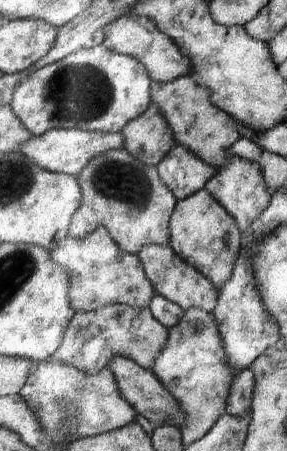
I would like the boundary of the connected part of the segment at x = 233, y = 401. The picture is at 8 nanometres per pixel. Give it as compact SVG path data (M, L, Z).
M245 368L245 370L235 373L232 378L231 394L228 396L227 412L237 417L251 413L255 388L255 374L251 368Z

